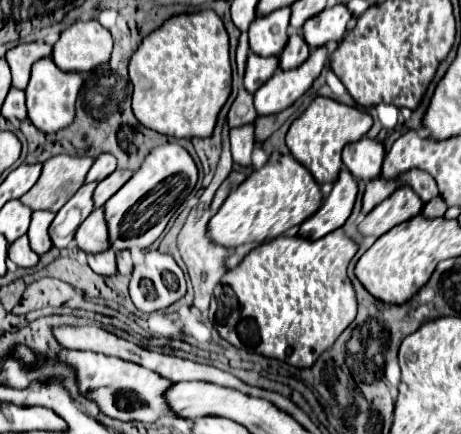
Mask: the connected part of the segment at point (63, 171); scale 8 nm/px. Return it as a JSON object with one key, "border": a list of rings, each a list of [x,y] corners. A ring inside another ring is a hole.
{"border":[[[58,154],[44,162],[40,180],[20,198],[32,210],[58,212],[60,206],[84,184],[84,178],[94,164],[88,156]]]}

